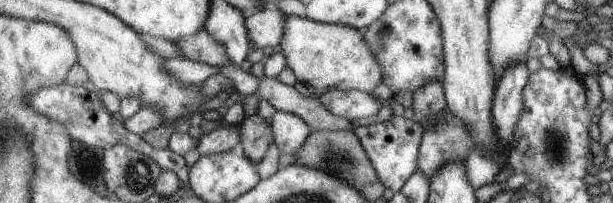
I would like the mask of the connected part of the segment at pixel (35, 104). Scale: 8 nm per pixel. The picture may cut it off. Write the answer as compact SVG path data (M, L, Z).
M63 84L59 86L51 86L51 88L41 88L39 92L31 92L25 102L41 116L49 118L49 120L57 120L66 126L67 133L72 139L78 140L87 146L94 146L95 148L108 149L115 146L115 144L122 144L131 148L131 150L149 156L159 164L162 172L175 172L177 178L180 178L181 187L186 187L189 184L188 166L183 159L183 156L175 154L171 149L156 149L143 140L142 135L137 135L129 132L125 128L122 118L112 115L101 100L98 91L89 91L83 86L70 86Z

